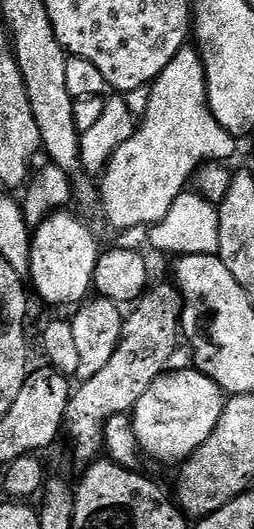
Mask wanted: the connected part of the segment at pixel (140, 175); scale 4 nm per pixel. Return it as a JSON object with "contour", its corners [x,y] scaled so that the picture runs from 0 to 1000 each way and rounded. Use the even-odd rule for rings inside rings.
{"contour":[[[732,85],[638,130],[638,138],[594,159],[583,204],[547,227],[520,263],[496,267],[445,289],[425,316],[386,346],[386,384],[409,389],[409,406],[441,429],[472,437],[504,437],[516,429],[579,433],[602,422],[630,422],[669,403],[669,388],[685,388],[697,372],[724,367],[748,340],[807,312],[866,312],[929,285],[933,257],[890,251],[874,236],[843,221],[819,197],[819,163],[811,138],[787,113],[787,100],[768,87]]]}

